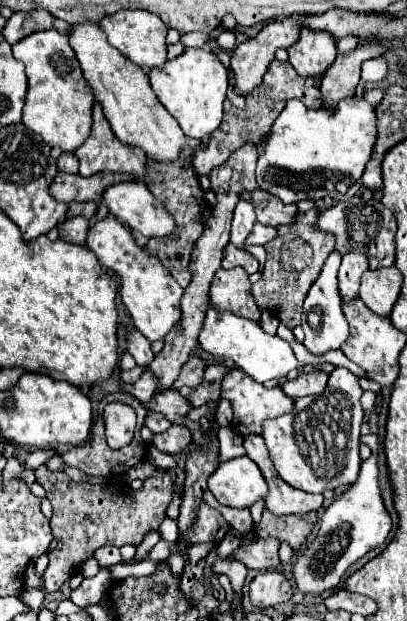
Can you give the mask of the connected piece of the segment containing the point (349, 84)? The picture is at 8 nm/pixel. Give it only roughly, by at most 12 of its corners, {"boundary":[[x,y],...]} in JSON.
{"boundary":[[381,42],[337,54],[323,74],[323,106],[355,96],[361,64],[385,54]]}

